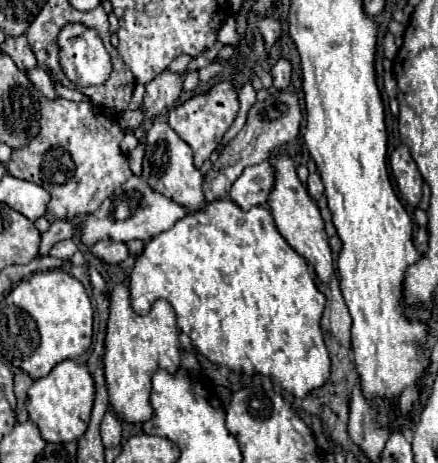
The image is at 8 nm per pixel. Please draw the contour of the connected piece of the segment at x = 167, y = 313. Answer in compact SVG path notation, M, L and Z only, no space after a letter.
M118 284L110 300L110 318L106 330L106 350L104 350L104 372L108 384L108 396L114 412L130 422L144 424L154 418L154 408L150 406L150 378L156 370L166 370L170 374L180 368L180 342L176 314L166 300L156 300L146 316L132 310L128 298L128 286Z

